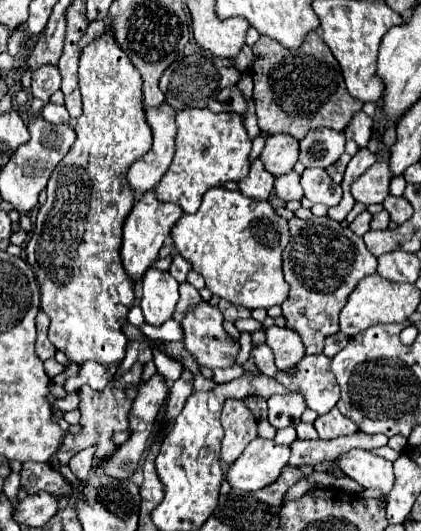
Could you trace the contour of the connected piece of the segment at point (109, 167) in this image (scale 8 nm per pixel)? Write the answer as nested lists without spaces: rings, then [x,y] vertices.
[[[110,25],[98,39],[94,39],[94,43],[82,49],[78,75],[84,101],[84,113],[76,121],[78,137],[68,155],[52,171],[46,187],[48,199],[38,211],[26,255],[40,285],[40,309],[50,317],[48,339],[52,345],[58,351],[64,351],[74,363],[98,361],[102,365],[112,365],[124,359],[128,339],[122,333],[122,325],[134,301],[134,285],[120,261],[122,225],[134,205],[134,193],[126,183],[126,171],[150,149],[152,131],[142,103],[142,77],[116,43]]]

